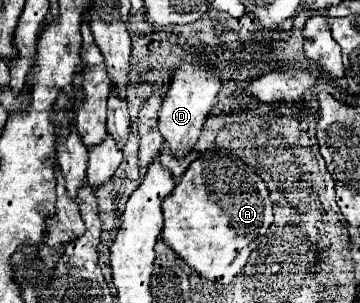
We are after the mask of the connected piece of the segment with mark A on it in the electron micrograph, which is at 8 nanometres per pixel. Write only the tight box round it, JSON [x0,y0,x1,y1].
[163,148,273,284]

